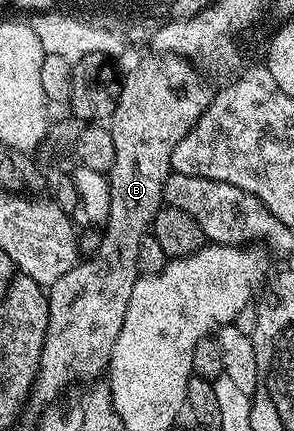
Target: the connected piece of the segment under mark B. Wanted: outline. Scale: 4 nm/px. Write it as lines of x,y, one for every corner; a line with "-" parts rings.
157,53
149,55
128,74
124,74
121,82
119,103
112,117
107,122
111,140
115,143
115,163
107,174
111,187
111,211
107,215
100,230
101,242
95,255
78,260
76,265
67,271
67,275
59,275
55,283
48,286
49,318
47,319
47,335
41,352
41,362
37,368
37,381
33,385
32,396
45,403
53,403
60,395
61,389
69,385
69,381
78,377
97,377
109,368
111,351
115,347
115,339
119,339
119,331
123,331
123,319
127,315
127,303
131,303
131,290
139,276
139,243
150,236
155,215
163,207
164,184
173,172
171,155
175,147
179,147
179,139
195,127
195,123
207,111
213,101
214,86
209,86
196,73
194,62
178,57
175,53

